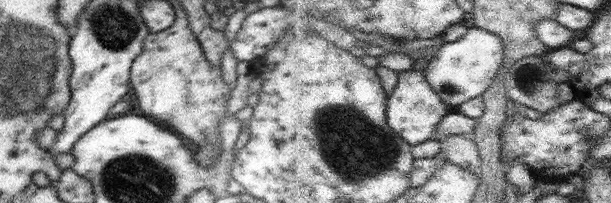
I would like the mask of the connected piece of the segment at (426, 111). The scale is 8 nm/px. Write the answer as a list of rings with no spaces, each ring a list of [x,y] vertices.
[[[423,70],[403,71],[399,74],[398,86],[389,97],[389,122],[407,142],[418,146],[435,137],[439,122],[453,109],[445,98],[433,88],[432,82]]]

